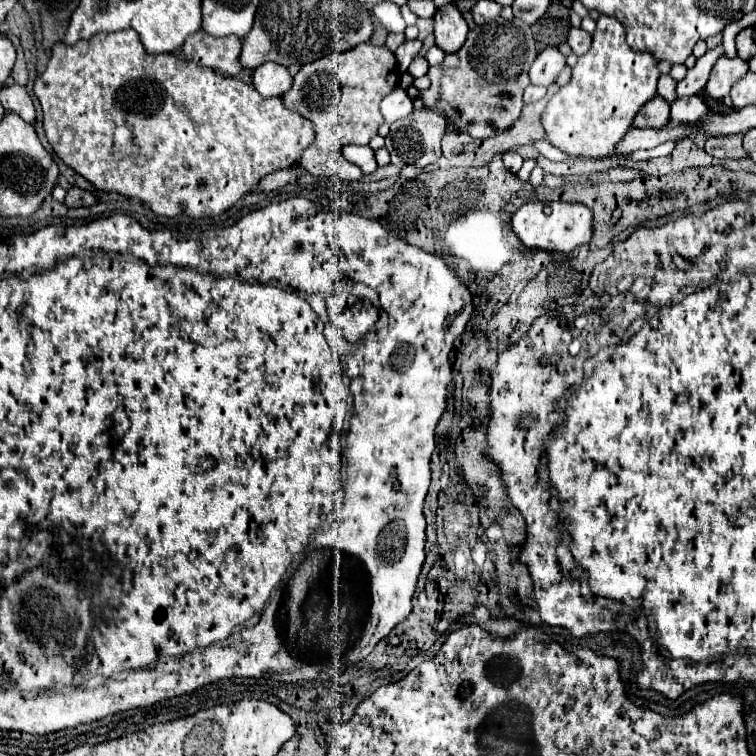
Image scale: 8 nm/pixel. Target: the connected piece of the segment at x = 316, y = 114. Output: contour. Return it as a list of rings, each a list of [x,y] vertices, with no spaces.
[[[360,44],[348,52],[334,52],[320,60],[304,64],[298,70],[298,74],[294,74],[294,84],[288,90],[288,94],[280,96],[288,110],[308,118],[314,126],[314,142],[312,146],[308,146],[308,150],[304,150],[298,166],[302,166],[306,172],[314,176],[340,176],[344,180],[358,180],[362,176],[362,170],[344,158],[342,148],[346,144],[368,144],[372,136],[378,134],[378,128],[384,122],[378,104],[386,94],[390,94],[396,88],[398,74],[400,72],[398,72],[396,56],[386,46],[378,48],[372,44]]]

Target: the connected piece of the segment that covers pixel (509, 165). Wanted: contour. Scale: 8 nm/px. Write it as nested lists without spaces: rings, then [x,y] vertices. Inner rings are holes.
[[[504,152],[504,154],[502,154],[502,162],[504,162],[504,168],[506,168],[506,170],[510,170],[510,172],[516,174],[516,172],[520,170],[520,166],[522,166],[524,160],[522,160],[516,152]]]

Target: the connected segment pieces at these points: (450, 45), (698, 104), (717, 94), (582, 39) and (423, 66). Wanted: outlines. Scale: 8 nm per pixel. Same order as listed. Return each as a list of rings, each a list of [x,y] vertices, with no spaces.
[[[446,4],[438,8],[434,16],[434,36],[436,46],[442,48],[446,54],[460,50],[468,34],[468,24],[462,18],[462,14],[456,10],[454,4]]]
[[[686,96],[672,102],[672,120],[676,122],[696,122],[706,114],[706,104],[698,96]]]
[[[726,54],[718,58],[718,62],[714,64],[714,70],[712,70],[712,76],[706,84],[706,92],[708,96],[712,98],[724,98],[728,96],[732,84],[742,78],[744,74],[748,72],[748,62],[742,60],[740,56],[734,56],[734,58],[728,58]]]
[[[570,28],[568,36],[566,36],[566,42],[568,42],[568,46],[572,48],[574,54],[582,56],[582,54],[588,52],[588,48],[592,44],[592,36],[588,32],[584,32],[582,28]]]
[[[416,56],[408,68],[408,72],[414,76],[414,78],[420,78],[420,76],[426,76],[428,72],[428,62],[424,56]]]

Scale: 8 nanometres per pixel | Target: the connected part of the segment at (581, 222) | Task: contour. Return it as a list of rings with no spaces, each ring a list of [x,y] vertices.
[[[526,202],[512,214],[512,230],[528,248],[570,252],[592,238],[592,212],[576,202]]]

